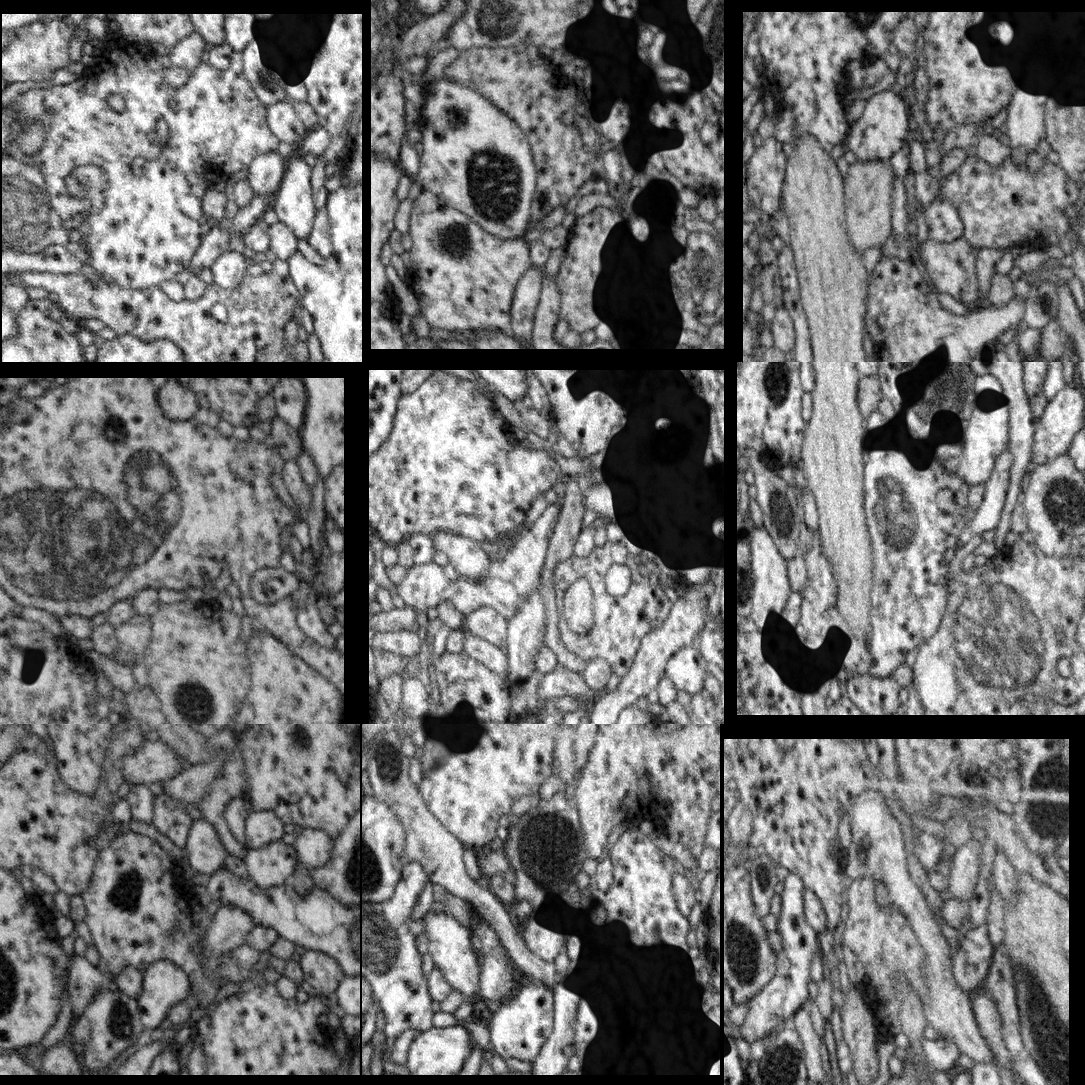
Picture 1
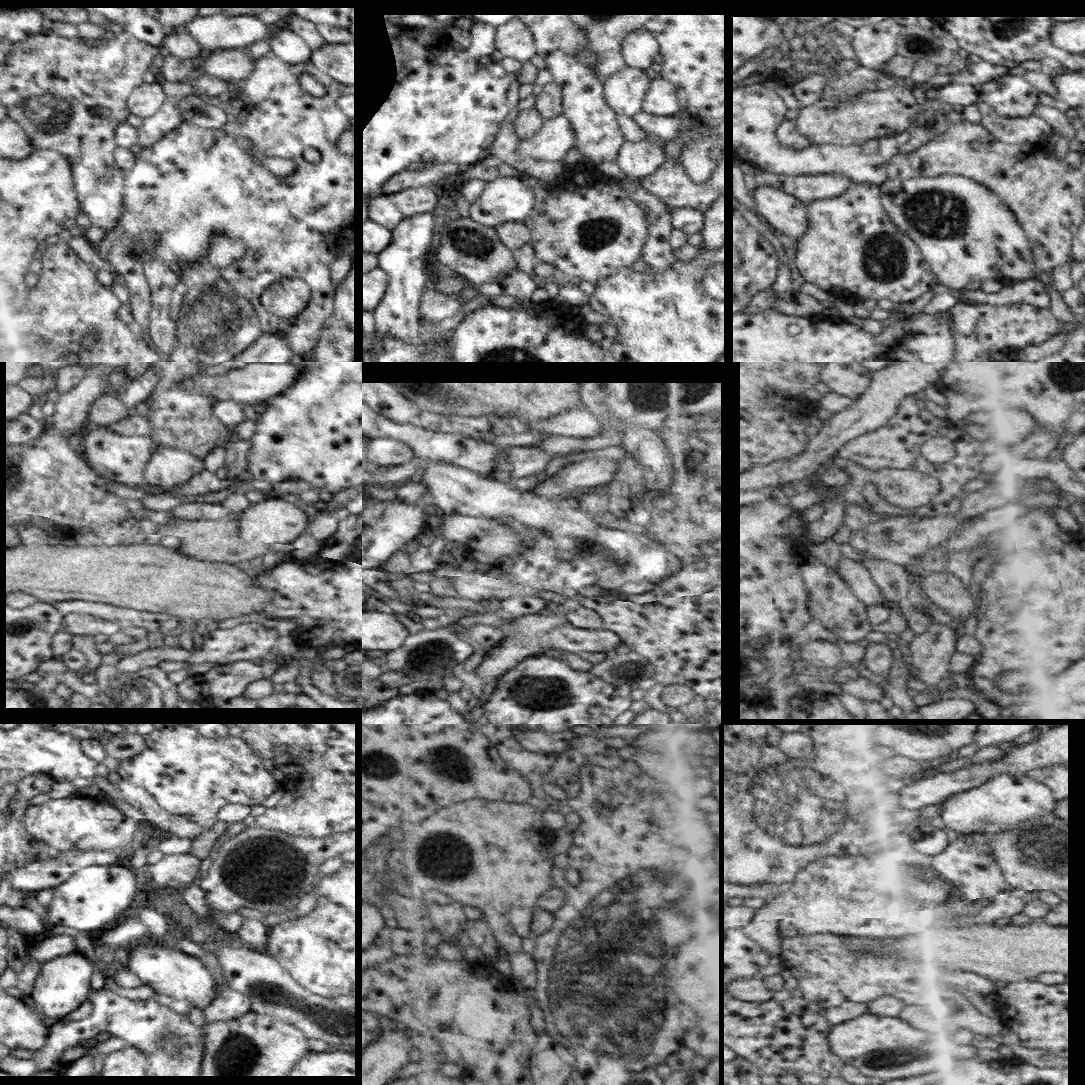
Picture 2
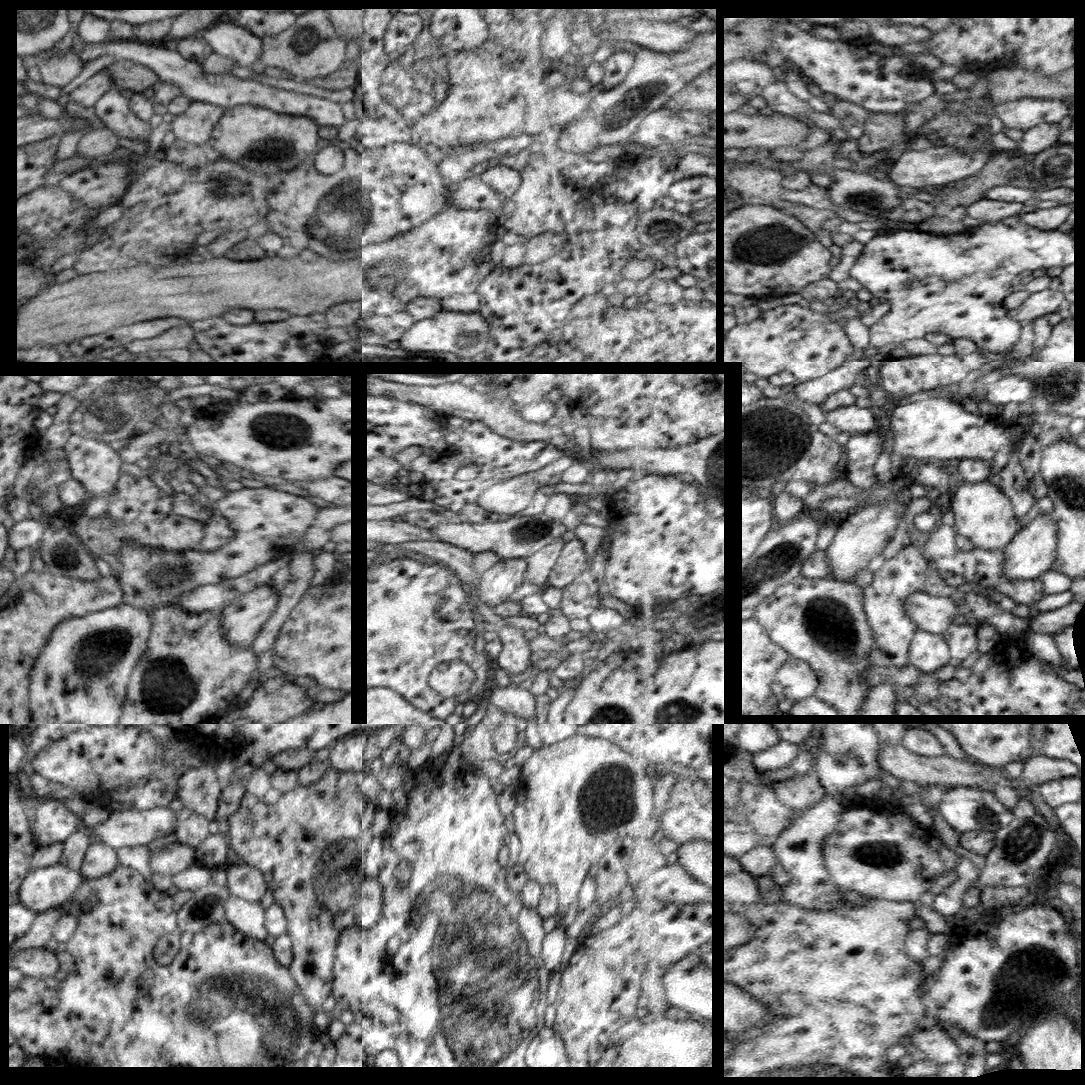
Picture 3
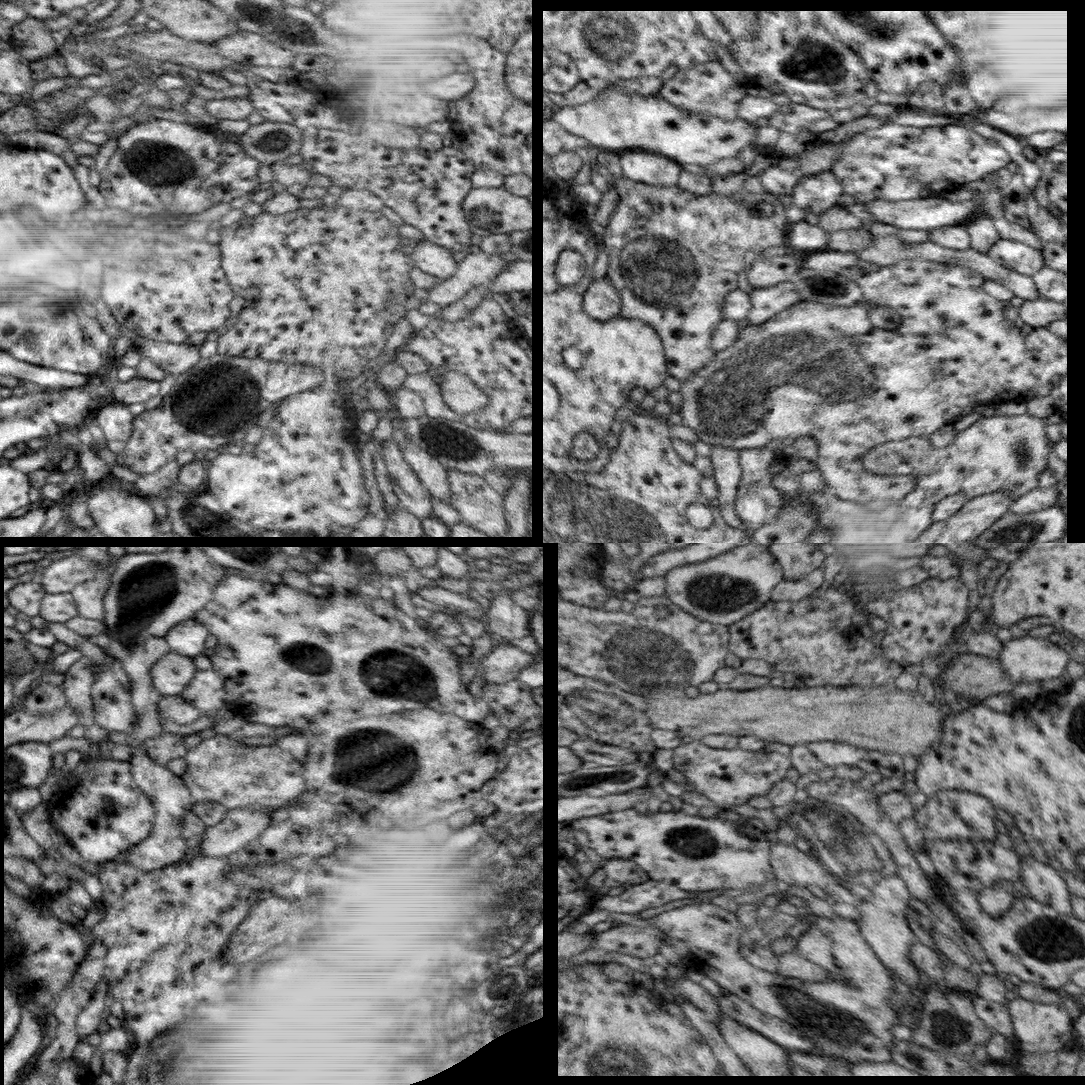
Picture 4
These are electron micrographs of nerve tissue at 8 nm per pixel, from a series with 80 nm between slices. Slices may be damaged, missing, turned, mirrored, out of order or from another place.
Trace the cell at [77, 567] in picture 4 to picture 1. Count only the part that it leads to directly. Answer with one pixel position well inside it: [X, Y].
[355, 995]

